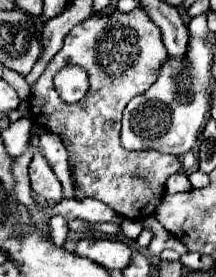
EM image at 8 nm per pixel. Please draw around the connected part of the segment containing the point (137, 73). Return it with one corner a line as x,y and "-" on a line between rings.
147,16
147,18
141,18
141,22
93,22
93,24
85,24
85,22
83,22
83,24
75,26
75,28
73,28
73,30
65,36
65,44
63,44
63,48
55,54
55,58
47,64
47,68
61,68
63,64
83,68
83,70
89,74
89,90
87,90
85,98
83,98
83,100
79,100
79,102
75,102
75,104
65,104
61,98
49,98
49,90
51,90
51,86
53,86
53,80
51,80
51,78
47,78
47,68
45,68
45,72
41,74
41,78
35,82
35,86
31,88
31,102
29,102
29,104
31,104
31,116
35,116
35,122
37,122
39,126
45,126
47,130
51,130
51,132
55,132
55,134
61,134
61,136
69,138
69,140
71,140
71,144
73,144
73,148
75,148
75,152
77,152
77,164
75,164
73,176
75,176
75,180
79,182
79,186
83,188
85,196
95,198
95,200
99,200
99,202
107,204
107,206
109,206
109,208
113,208
119,216
123,216
123,218
131,218
131,220
143,220
143,218
147,218
147,216
151,216
151,214
155,212
155,204
159,204
159,202
161,202
163,192
165,192
165,180
167,180
171,174
179,172
179,168
181,168
181,160
179,160
177,156
161,154
161,152
155,152
155,150
147,150
147,152
127,152
127,150
123,150
123,146
121,146
121,142
119,142
121,116
123,116
125,106
129,104
129,100
131,100
131,98
135,98
135,96
143,94
143,92
151,86
151,82
155,82
155,78
157,78
157,74
159,74
159,66
163,64
163,58
167,58
167,50
162,42
161,30
157,28
157,24
155,24
149,16

